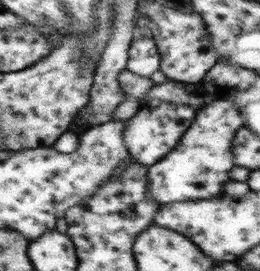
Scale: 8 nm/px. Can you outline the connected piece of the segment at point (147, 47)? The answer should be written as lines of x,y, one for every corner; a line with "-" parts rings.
151,37
134,39
130,43
126,68
131,73
148,78
160,69
160,55
156,43

